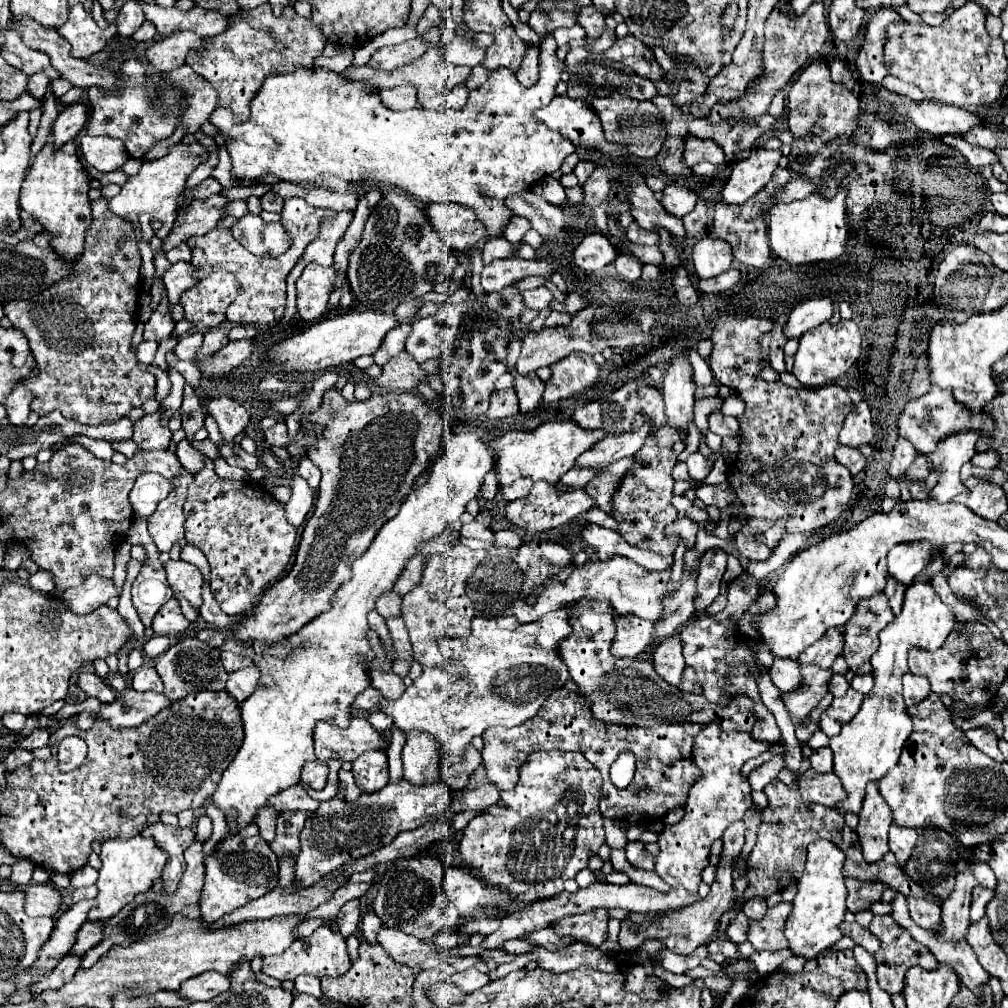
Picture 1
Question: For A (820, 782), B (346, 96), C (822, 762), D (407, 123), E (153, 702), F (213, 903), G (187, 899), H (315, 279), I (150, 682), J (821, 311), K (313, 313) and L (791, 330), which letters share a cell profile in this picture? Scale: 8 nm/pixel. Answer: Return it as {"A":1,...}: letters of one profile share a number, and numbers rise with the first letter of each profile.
{"A":1,"B":2,"C":3,"D":2,"E":4,"F":5,"G":6,"H":7,"I":8,"J":9,"K":7,"L":9}

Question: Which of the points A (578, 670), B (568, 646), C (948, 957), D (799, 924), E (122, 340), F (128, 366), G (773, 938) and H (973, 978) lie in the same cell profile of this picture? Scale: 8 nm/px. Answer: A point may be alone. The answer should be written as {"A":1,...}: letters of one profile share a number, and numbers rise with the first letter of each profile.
{"A":1,"B":1,"C":2,"D":3,"E":4,"F":4,"G":5,"H":2}

